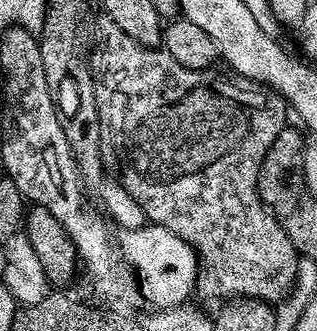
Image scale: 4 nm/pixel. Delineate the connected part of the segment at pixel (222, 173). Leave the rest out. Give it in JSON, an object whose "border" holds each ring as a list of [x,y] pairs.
{"border":[[[104,16],[98,17],[99,20],[97,22],[97,47],[93,50],[93,60],[91,58],[91,69],[93,75],[94,88],[97,92],[97,102],[98,102],[98,112],[101,113],[101,121],[107,127],[107,142],[113,145],[113,150],[117,153],[117,158],[121,161],[121,175],[119,175],[119,181],[122,186],[125,187],[127,192],[131,192],[131,196],[135,200],[139,200],[139,204],[144,208],[148,221],[150,223],[159,225],[159,226],[169,226],[171,222],[171,229],[175,236],[179,236],[183,241],[188,243],[189,246],[193,247],[197,252],[197,257],[201,261],[201,269],[198,271],[197,276],[197,285],[195,287],[196,293],[201,294],[207,300],[215,300],[217,298],[246,298],[249,300],[258,300],[258,301],[267,301],[271,304],[282,301],[286,295],[290,293],[291,290],[294,289],[294,282],[297,279],[297,263],[299,259],[299,255],[297,250],[291,244],[291,240],[287,236],[287,232],[283,232],[283,228],[281,225],[277,223],[277,218],[270,210],[265,207],[265,202],[261,198],[261,193],[257,190],[257,181],[259,180],[259,172],[261,171],[261,165],[263,164],[263,160],[267,156],[267,152],[270,148],[275,144],[275,136],[279,136],[279,132],[283,129],[286,129],[287,122],[285,122],[285,112],[287,113],[287,103],[278,94],[276,91],[270,88],[265,89],[257,89],[251,88],[255,90],[241,90],[242,83],[240,81],[232,82],[231,79],[228,78],[225,74],[216,74],[216,69],[210,68],[207,70],[192,70],[191,68],[187,68],[183,64],[179,64],[179,60],[175,60],[170,56],[167,51],[163,48],[154,48],[152,46],[144,46],[143,44],[139,44],[135,40],[131,40],[131,36],[127,36],[127,32],[123,32],[123,28],[119,28],[119,24],[115,24],[115,20],[111,20],[110,18],[106,18]]]}

